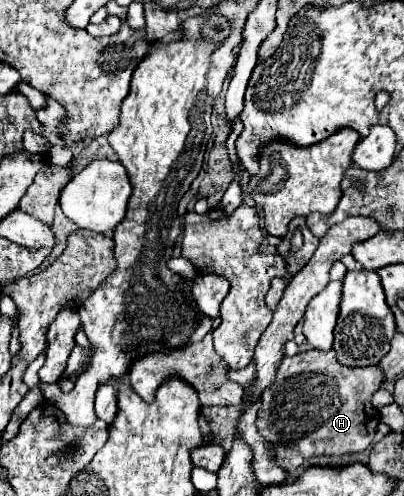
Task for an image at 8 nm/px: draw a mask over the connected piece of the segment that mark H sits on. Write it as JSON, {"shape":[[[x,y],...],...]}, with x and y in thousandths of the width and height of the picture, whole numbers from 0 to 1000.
{"shape":[[[762,706],[762,710],[743,710],[733,718],[708,718],[698,730],[693,730],[693,742],[688,742],[688,758],[683,758],[683,770],[649,794],[649,819],[639,827],[639,847],[634,847],[634,859],[644,867],[644,875],[653,883],[663,883],[663,891],[673,891],[683,899],[683,931],[693,931],[693,940],[703,940],[708,952],[728,952],[738,948],[767,919],[851,919],[851,915],[871,915],[871,911],[901,911],[921,887],[926,887],[926,875],[931,875],[931,859],[941,855],[941,843],[936,843],[936,827],[921,819],[921,794],[946,782],[950,774],[950,750],[941,746],[941,738],[911,738],[911,742],[856,742],[847,738],[837,726],[832,726],[832,714],[827,706]]]}

